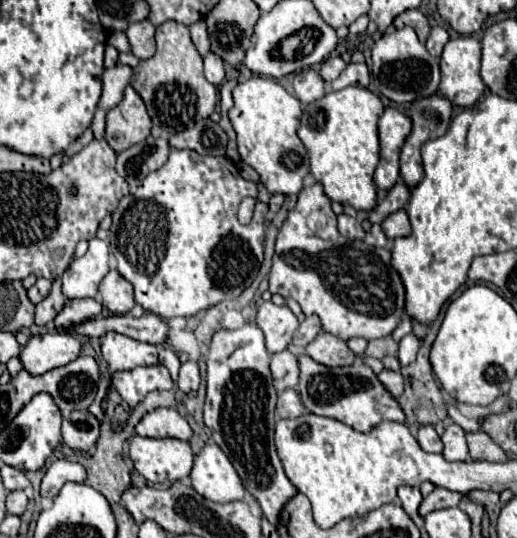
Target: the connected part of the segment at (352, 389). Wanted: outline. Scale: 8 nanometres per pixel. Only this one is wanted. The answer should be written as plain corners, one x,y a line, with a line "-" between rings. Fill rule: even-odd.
299,355
299,367
301,367
299,393
305,407
311,413
333,417
361,433
369,433
383,421
405,423
405,413
399,407
397,399
385,389
385,385
377,379
377,375
367,365
361,363
361,359
357,359
357,363
351,367
331,369
321,363
315,363
313,359
309,359
309,355
-
347,371
349,371
349,379
347,379

